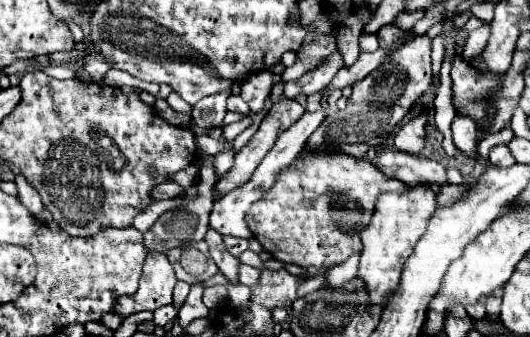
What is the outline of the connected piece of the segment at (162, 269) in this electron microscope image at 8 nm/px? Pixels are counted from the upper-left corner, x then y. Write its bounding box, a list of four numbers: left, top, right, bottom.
[115,252,177,316]

